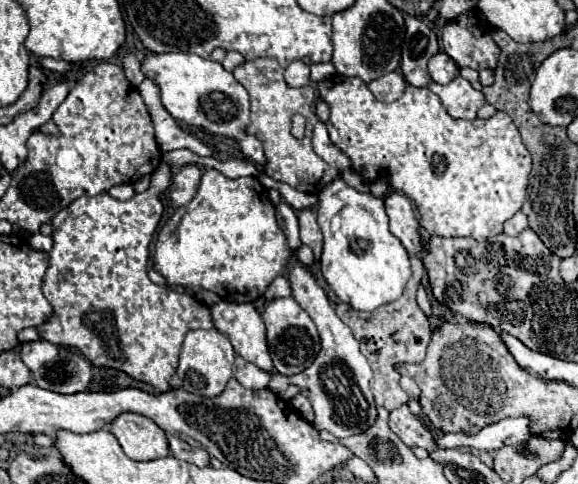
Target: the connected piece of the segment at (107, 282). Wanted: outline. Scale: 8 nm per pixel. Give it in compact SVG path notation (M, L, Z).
M163 161L151 175L149 189L137 193L133 199L117 201L107 193L79 197L53 217L51 225L55 245L49 253L49 269L43 277L43 295L51 303L53 315L39 327L43 339L55 345L79 349L93 365L125 371L133 379L153 385L159 393L169 389L169 379L177 371L179 349L187 331L213 327L207 305L187 293L159 287L147 277L149 245L163 213L159 193L169 187L171 175L171 165Z

